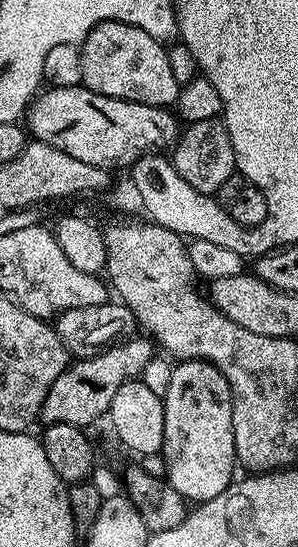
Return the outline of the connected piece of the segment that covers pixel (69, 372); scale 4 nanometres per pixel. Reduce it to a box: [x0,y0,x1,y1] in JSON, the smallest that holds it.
[38,338,153,429]

